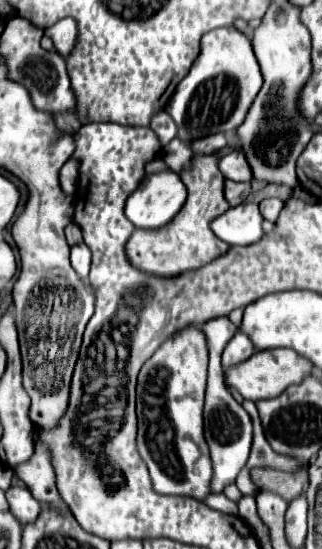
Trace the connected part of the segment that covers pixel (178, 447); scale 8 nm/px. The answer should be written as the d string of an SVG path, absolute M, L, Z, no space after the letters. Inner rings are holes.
M198 326L184 328L184 332L176 332L170 336L152 356L144 362L138 374L136 386L136 414L138 414L138 450L144 462L148 464L152 488L158 494L178 494L190 496L194 500L204 500L210 494L212 480L212 464L210 450L204 440L204 388L206 388L206 368L208 368L208 352L206 352L206 336Z

